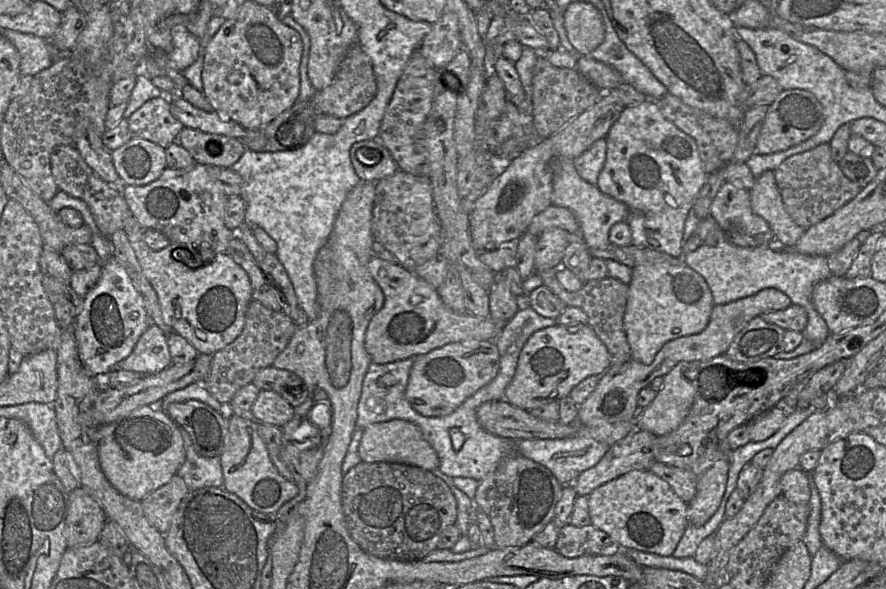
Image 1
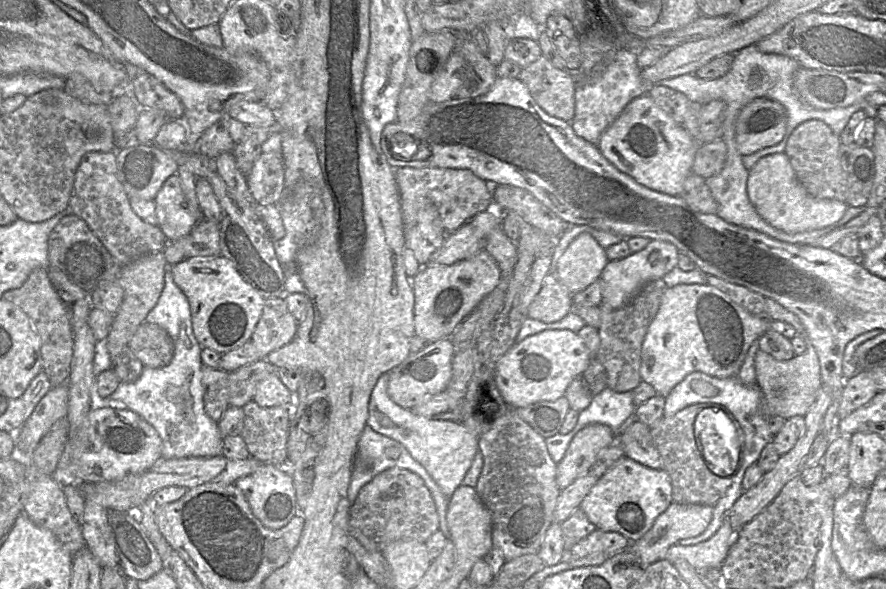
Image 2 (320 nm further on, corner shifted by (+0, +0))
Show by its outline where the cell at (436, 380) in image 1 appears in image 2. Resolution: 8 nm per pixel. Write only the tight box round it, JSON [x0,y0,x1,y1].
[387,339,455,409]

